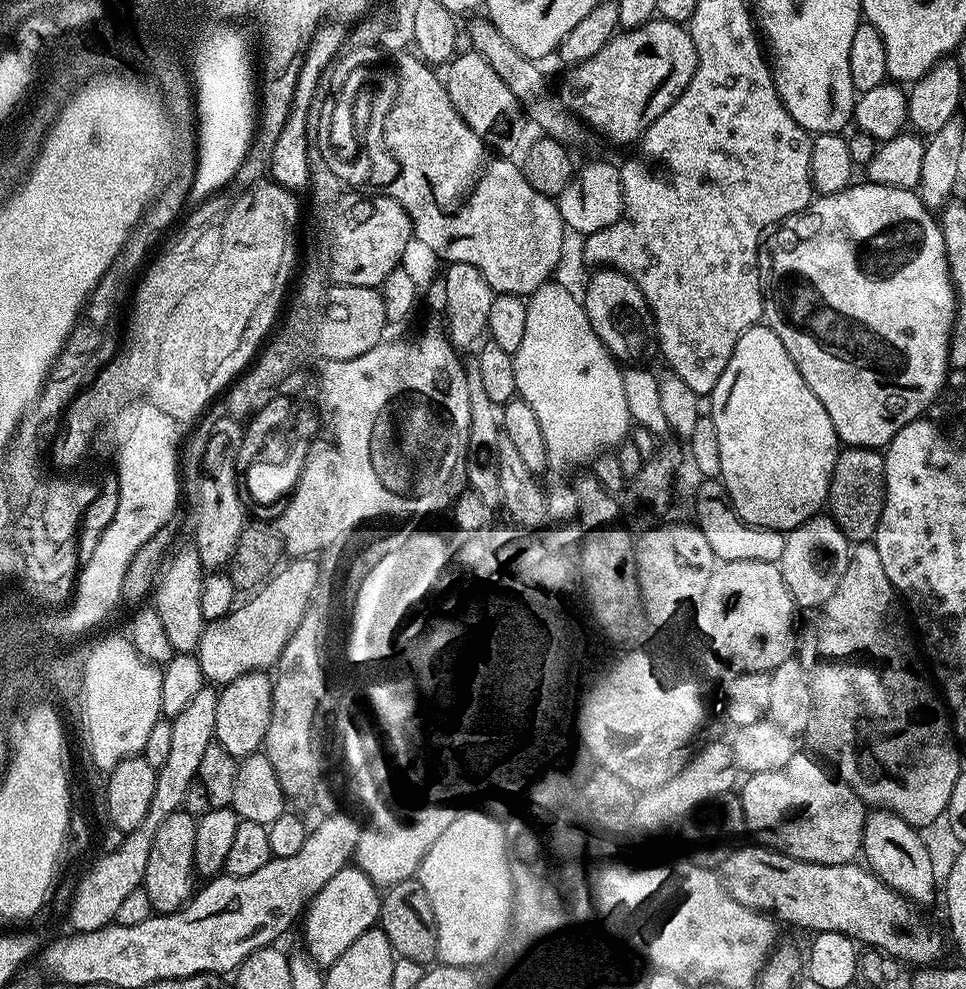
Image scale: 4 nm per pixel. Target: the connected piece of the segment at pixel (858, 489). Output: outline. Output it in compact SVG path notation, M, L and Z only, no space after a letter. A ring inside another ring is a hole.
M843 447L836 456L828 483L828 514L851 543L867 543L875 537L884 505L884 458L873 448Z

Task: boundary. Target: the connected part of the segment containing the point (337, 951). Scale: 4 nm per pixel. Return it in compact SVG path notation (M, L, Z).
M347 866L330 878L320 892L312 897L302 916L303 947L307 955L312 957L312 961L326 970L335 960L342 958L348 947L379 921L380 897L377 885L358 867Z

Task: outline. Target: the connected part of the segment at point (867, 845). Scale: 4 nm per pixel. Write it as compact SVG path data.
M887 810L876 811L880 812L869 811L864 818L862 856L867 867L909 900L927 906L936 896L936 864L932 861L931 850L916 833L919 831L903 820L898 813Z

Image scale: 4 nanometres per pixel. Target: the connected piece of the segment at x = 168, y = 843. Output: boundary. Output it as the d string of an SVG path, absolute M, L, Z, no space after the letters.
M185 810L170 814L158 834L154 834L154 846L150 846L150 858L146 858L146 874L142 889L149 896L153 909L157 913L180 910L192 898L198 884L194 867L194 834L197 817Z

